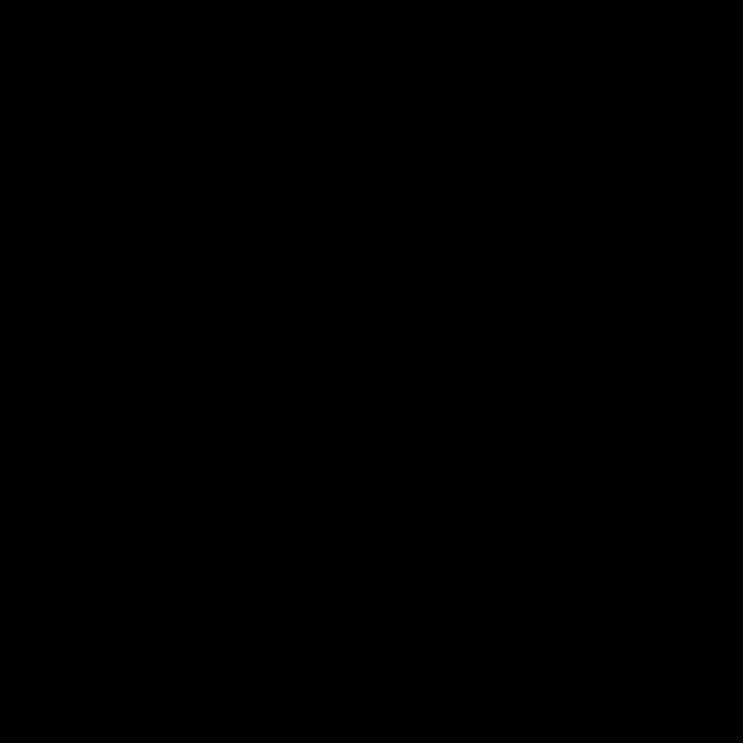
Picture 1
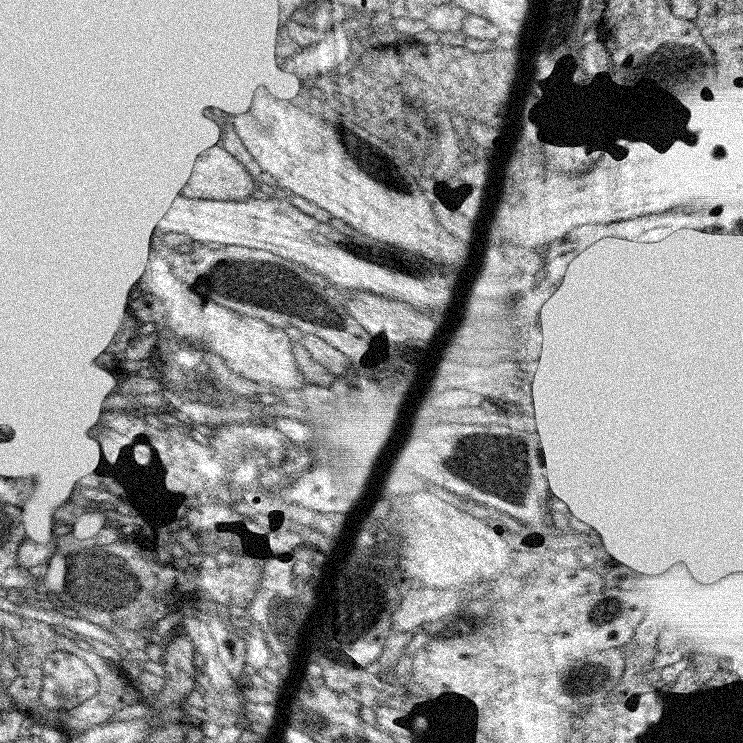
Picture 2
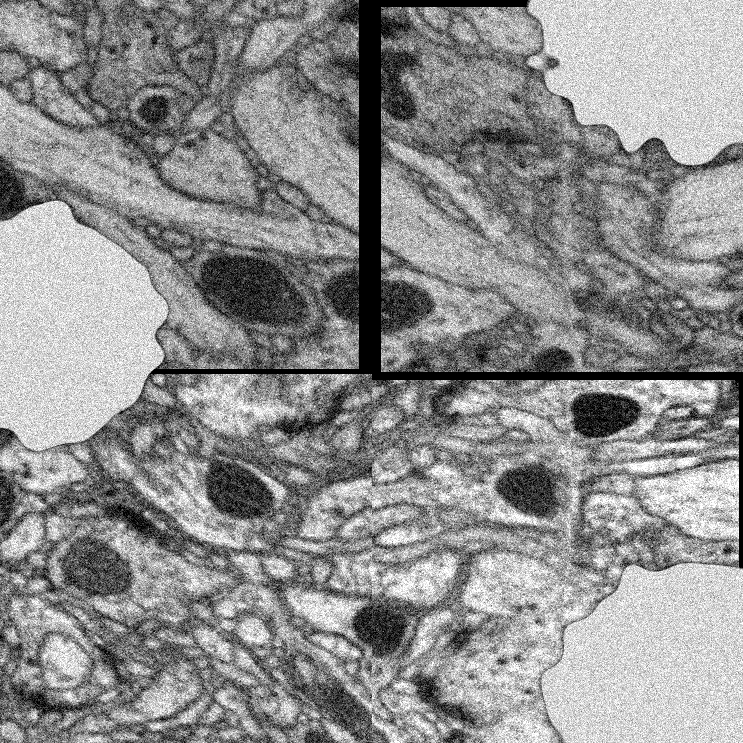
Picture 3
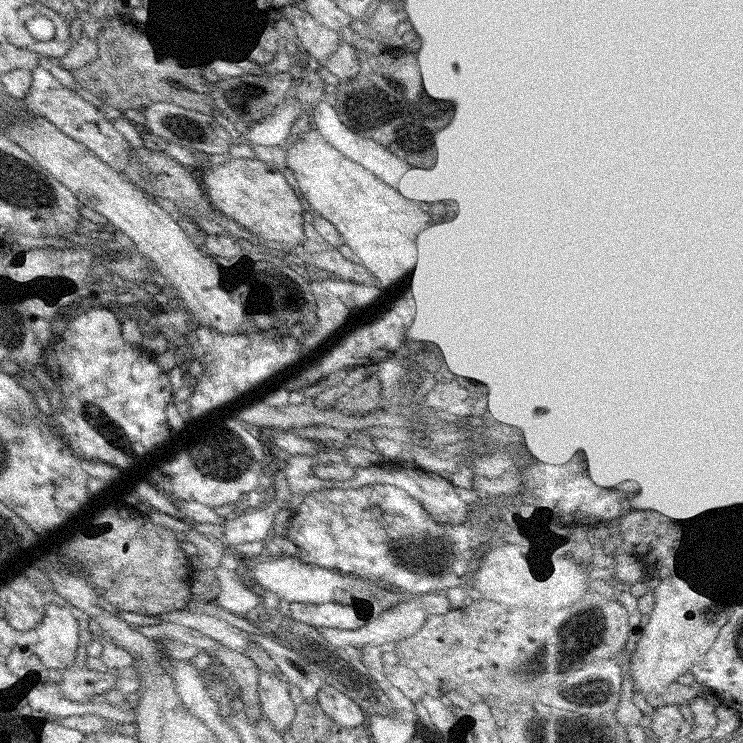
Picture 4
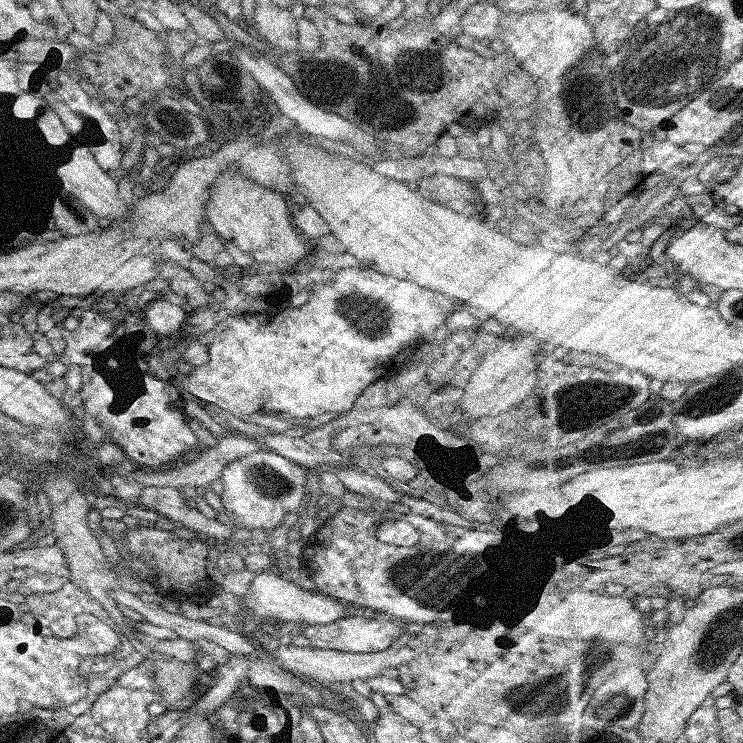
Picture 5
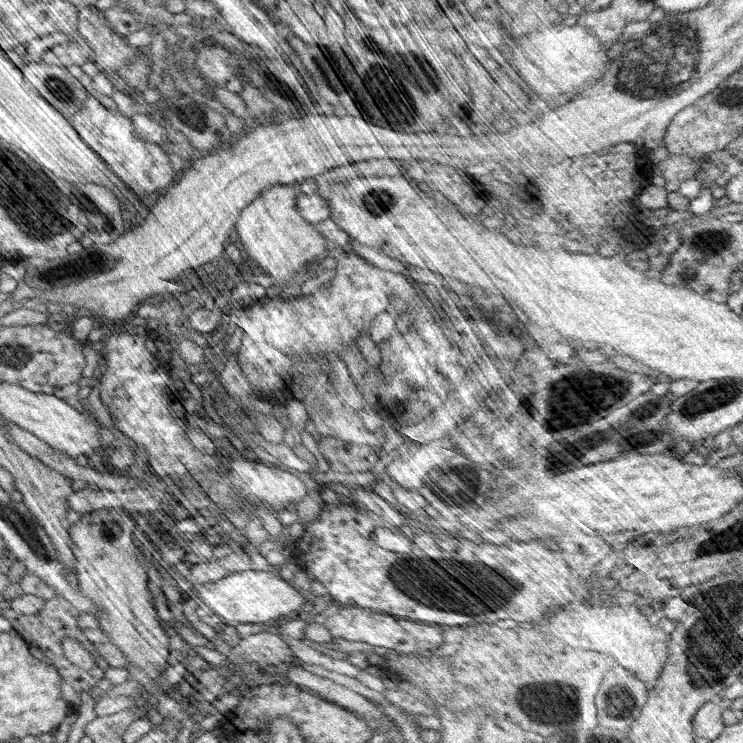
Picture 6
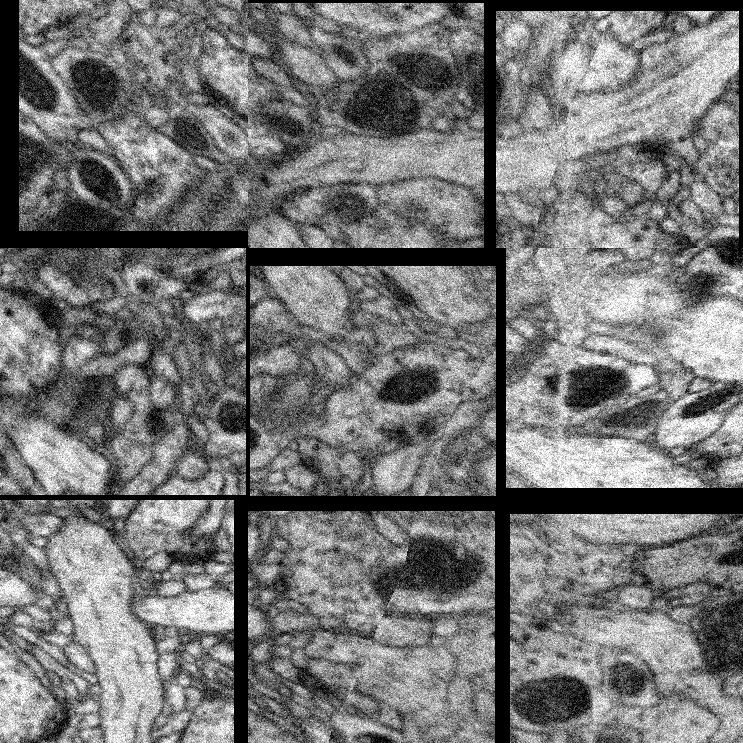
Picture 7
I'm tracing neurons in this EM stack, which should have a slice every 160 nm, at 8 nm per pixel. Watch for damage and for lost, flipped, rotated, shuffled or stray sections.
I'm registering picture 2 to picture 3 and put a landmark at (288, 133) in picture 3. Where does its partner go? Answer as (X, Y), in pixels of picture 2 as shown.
(306, 156)

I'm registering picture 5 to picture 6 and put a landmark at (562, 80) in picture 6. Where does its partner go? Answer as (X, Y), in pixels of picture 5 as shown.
(570, 74)

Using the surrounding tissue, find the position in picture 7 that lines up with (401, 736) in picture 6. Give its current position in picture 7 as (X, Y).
(363, 737)

